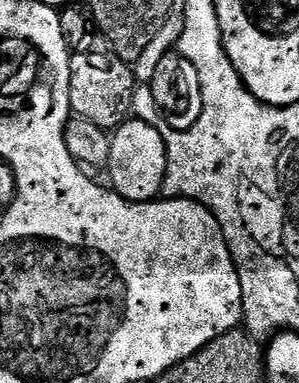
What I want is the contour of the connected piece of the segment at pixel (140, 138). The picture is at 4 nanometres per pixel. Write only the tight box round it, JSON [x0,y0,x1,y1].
[105,118,167,203]

